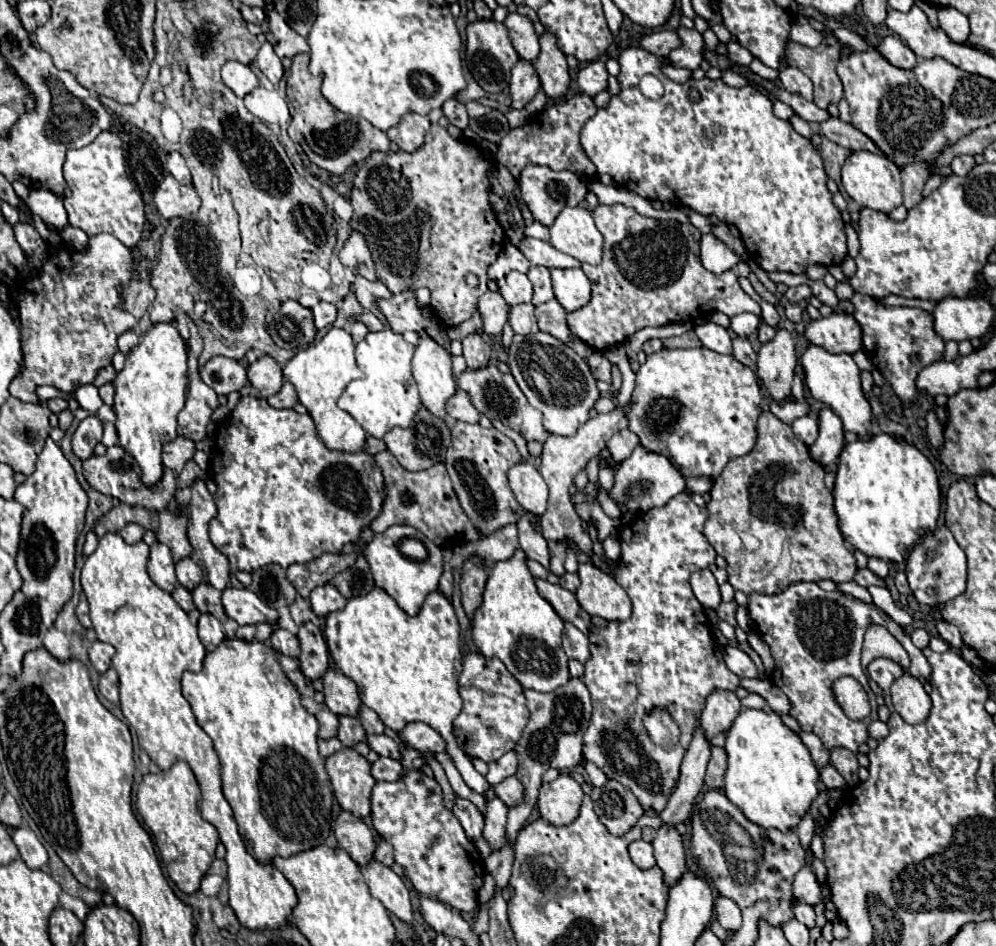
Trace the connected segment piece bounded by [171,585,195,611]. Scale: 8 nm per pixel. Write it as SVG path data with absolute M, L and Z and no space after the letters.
M177 585L171 595L173 595L173 599L175 599L185 611L191 611L191 609L195 607L195 605L193 605L193 599L191 599L191 593L189 593L187 589L183 589L181 585Z

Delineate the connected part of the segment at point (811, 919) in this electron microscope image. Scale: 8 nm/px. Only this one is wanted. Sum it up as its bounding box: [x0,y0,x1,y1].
[793,905,815,929]

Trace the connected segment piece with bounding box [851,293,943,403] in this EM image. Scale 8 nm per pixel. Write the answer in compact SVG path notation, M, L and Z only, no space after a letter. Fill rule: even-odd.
M855 293L851 297L855 305L853 317L863 329L863 349L871 363L881 371L881 375L891 383L895 395L903 403L911 403L917 397L915 377L917 373L939 361L943 357L943 339L933 331L933 317L923 309L887 309L879 305L873 297L863 297Z

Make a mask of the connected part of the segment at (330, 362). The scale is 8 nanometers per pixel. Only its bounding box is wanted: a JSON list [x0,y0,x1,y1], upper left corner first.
[283,327,365,453]

